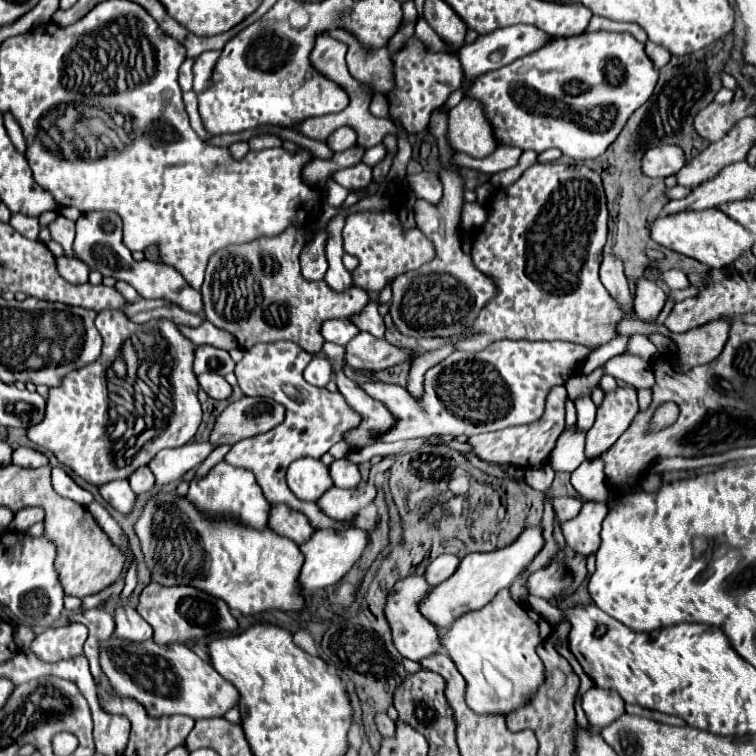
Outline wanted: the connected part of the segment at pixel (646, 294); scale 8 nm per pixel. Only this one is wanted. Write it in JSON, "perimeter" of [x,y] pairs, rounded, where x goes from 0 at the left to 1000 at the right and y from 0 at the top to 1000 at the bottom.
{"perimeter":[[[849,366],[844,372],[841,398],[839,398],[844,422],[860,425],[860,422],[870,419],[873,411],[876,411],[876,406],[878,406],[878,401],[881,401],[881,388],[870,380],[870,374],[862,372],[862,369]]]}

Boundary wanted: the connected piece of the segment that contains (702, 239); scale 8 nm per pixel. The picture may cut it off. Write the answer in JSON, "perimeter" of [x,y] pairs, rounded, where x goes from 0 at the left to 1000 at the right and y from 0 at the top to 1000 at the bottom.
{"perimeter":[[[931,276],[931,279],[897,279],[892,284],[873,284],[857,300],[860,316],[876,327],[884,327],[894,335],[923,343],[939,356],[955,356],[968,351],[984,332],[992,332],[997,324],[995,308],[984,303],[979,295],[963,290],[952,276]]]}

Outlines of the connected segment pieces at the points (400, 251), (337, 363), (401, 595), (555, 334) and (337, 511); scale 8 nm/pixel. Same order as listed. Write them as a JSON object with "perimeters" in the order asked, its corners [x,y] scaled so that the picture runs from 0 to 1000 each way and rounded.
{"perimeters":[[[[524,279],[460,284],[458,298],[452,303],[452,316],[455,332],[476,343],[476,351],[466,361],[468,377],[484,385],[505,385],[516,372],[524,369],[524,364],[553,356],[556,351],[566,348],[574,337],[571,321],[561,313],[561,308],[553,300],[542,306],[532,303]]],[[[431,454],[426,459],[426,464],[433,470],[439,483],[439,496],[447,509],[447,517],[458,525],[460,536],[479,549],[476,565],[471,570],[463,570],[455,583],[463,589],[463,594],[468,594],[474,589],[495,586],[495,578],[503,570],[519,565],[519,560],[521,560],[519,549],[513,549],[513,541],[505,538],[503,533],[497,533],[495,528],[487,528],[487,522],[481,522],[481,517],[466,501],[455,496],[454,472],[458,467],[455,459],[442,456],[442,454]]],[[[540,761],[532,763],[521,771],[521,776],[513,784],[511,792],[511,803],[508,803],[508,813],[513,819],[516,835],[519,835],[519,851],[524,856],[524,861],[529,861],[532,869],[542,872],[542,874],[556,874],[566,866],[574,866],[582,861],[582,843],[577,829],[571,829],[553,808],[550,795],[556,795],[556,787],[561,782],[566,782],[566,771],[561,771],[561,766],[556,761]]],[[[709,216],[704,221],[698,221],[690,234],[685,239],[680,239],[672,247],[656,247],[656,253],[648,261],[648,269],[643,271],[646,279],[646,290],[643,295],[630,306],[627,311],[627,321],[624,321],[624,348],[627,353],[632,353],[640,364],[646,364],[648,369],[653,369],[653,377],[659,382],[659,388],[653,390],[653,396],[648,396],[646,403],[640,403],[640,409],[635,411],[635,417],[630,419],[630,427],[622,430],[608,446],[598,446],[598,448],[556,448],[553,459],[561,464],[571,464],[579,462],[587,454],[598,454],[606,464],[638,464],[640,459],[646,459],[653,451],[661,448],[696,448],[696,451],[754,451],[754,454],[767,454],[772,459],[788,462],[799,454],[804,454],[807,448],[812,448],[815,433],[817,427],[825,422],[825,411],[820,406],[820,401],[807,393],[807,388],[802,385],[802,380],[796,377],[794,366],[791,366],[791,353],[794,353],[794,343],[796,343],[796,329],[802,321],[802,311],[804,311],[804,276],[802,276],[802,258],[799,258],[799,247],[796,247],[796,237],[788,226],[778,224],[775,218],[746,218],[746,216]]],[[[489,631],[484,639],[476,639],[474,644],[466,644],[466,647],[437,644],[418,665],[437,687],[458,689],[458,687],[466,687],[487,665],[492,665],[495,657],[497,657],[495,631]]]]}

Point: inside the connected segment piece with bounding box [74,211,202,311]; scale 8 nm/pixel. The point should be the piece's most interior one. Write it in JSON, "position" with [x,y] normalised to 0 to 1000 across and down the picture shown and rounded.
{"position":[130,321]}

